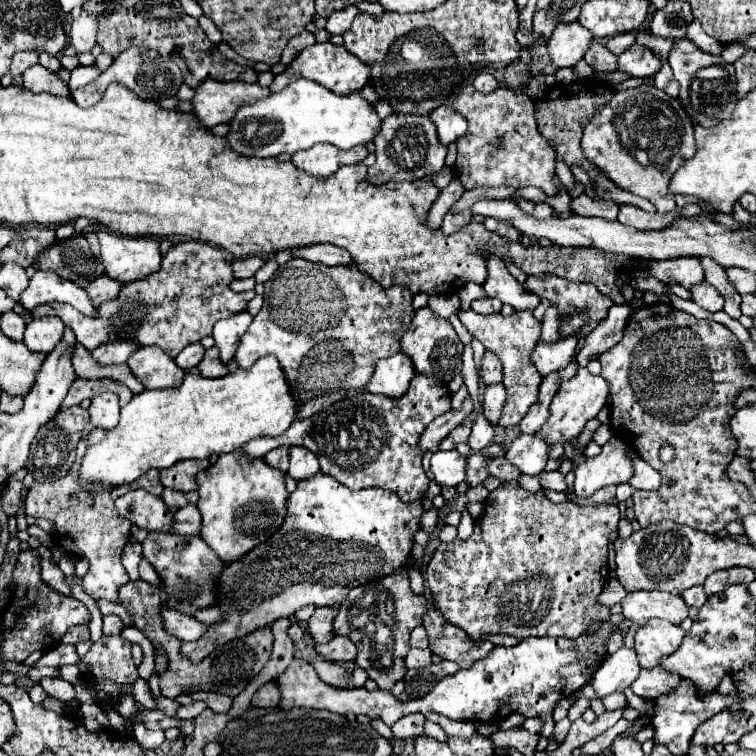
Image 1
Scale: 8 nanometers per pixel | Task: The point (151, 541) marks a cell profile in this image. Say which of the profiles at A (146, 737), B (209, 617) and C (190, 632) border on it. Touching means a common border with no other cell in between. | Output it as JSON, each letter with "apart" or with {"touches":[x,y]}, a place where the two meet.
{"A":"apart","B":{"touches":[202,608]},"C":{"touches":[176,609]}}

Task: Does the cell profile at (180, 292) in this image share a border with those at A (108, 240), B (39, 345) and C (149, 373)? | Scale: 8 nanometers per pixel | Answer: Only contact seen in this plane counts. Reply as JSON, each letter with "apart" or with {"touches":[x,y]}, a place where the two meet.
{"A":{"touches":[146,275]},"B":{"touches":[52,314]},"C":{"touches":[160,348]}}

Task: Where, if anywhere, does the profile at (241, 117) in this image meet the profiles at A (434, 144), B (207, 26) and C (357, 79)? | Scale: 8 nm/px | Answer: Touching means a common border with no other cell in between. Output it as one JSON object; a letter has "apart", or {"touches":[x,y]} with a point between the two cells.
{"A":{"touches":[377,130]},"B":"apart","C":{"touches":[317,83]}}

